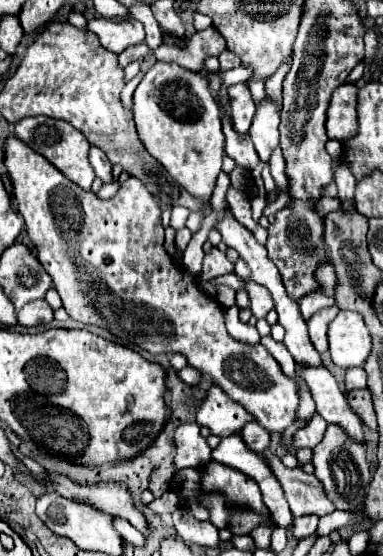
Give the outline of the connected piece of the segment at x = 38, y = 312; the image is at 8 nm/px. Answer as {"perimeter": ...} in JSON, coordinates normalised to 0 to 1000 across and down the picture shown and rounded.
{"perimeter":[[[84,540],[47,561],[47,583],[57,586],[99,586],[99,583],[125,583],[141,576],[136,554],[120,540]]]}

